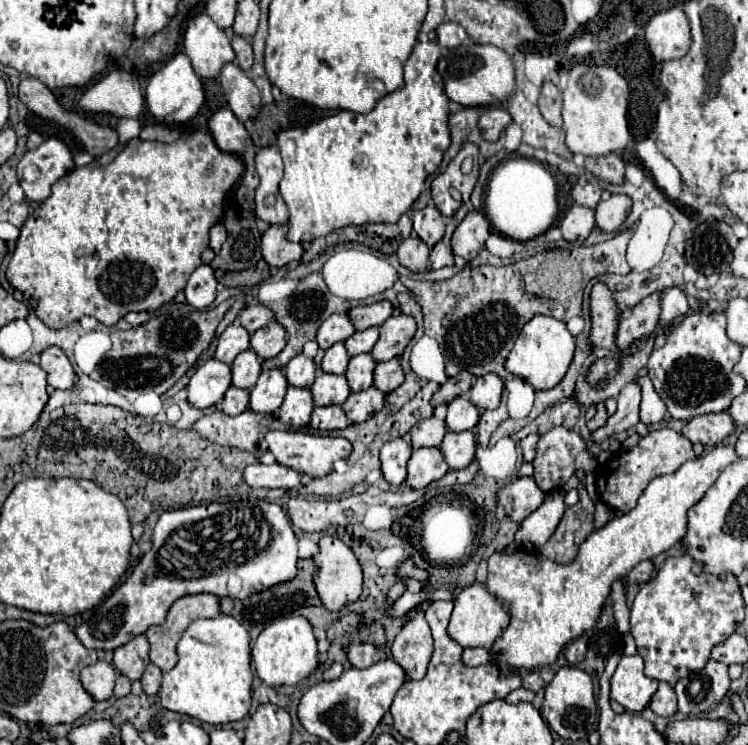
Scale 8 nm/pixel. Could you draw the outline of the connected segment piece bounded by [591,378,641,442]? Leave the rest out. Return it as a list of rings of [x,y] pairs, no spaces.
[[[633,378],[619,394],[617,412],[609,416],[607,424],[591,434],[593,442],[603,442],[605,438],[629,430],[639,422],[639,404],[641,404],[641,386],[637,386],[637,378]]]

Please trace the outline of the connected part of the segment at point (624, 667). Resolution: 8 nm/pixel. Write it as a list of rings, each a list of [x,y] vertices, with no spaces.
[[[637,654],[621,656],[611,678],[611,698],[619,702],[627,712],[639,714],[649,706],[655,690],[657,680],[643,674],[643,658]]]

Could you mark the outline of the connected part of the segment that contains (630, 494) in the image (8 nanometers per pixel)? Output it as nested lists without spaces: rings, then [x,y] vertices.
[[[661,428],[661,430],[655,430],[655,432],[649,432],[645,438],[639,440],[637,446],[615,454],[607,464],[603,464],[599,468],[601,474],[597,478],[597,490],[599,490],[601,500],[609,508],[619,510],[619,512],[633,510],[637,506],[637,500],[643,494],[645,486],[653,478],[657,478],[661,474],[671,474],[683,462],[695,458],[691,448],[693,448],[693,444],[683,434],[677,434],[671,428]]]

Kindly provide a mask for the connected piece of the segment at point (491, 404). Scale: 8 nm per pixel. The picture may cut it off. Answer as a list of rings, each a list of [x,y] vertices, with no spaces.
[[[485,374],[475,380],[469,390],[469,400],[485,410],[493,410],[499,406],[503,392],[503,380],[497,374]]]

